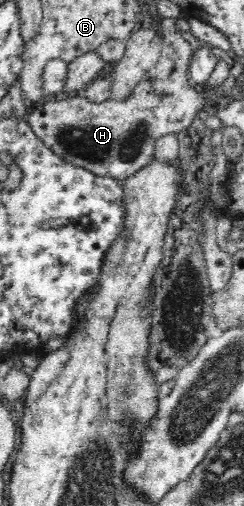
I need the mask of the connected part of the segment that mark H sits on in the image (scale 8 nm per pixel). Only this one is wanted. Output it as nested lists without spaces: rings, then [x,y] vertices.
[[[161,18],[159,20],[160,25],[162,26],[162,34],[160,34],[159,38],[161,38],[161,58],[159,58],[158,63],[155,65],[155,68],[151,68],[147,74],[145,74],[145,78],[141,80],[139,84],[132,90],[132,94],[125,99],[117,100],[117,99],[108,99],[101,103],[95,103],[93,101],[89,101],[86,97],[80,94],[73,94],[68,99],[59,100],[59,102],[49,102],[45,104],[45,106],[41,106],[41,108],[36,108],[34,111],[28,116],[26,119],[30,121],[31,128],[34,129],[34,133],[55,153],[61,160],[65,162],[74,164],[75,166],[86,168],[91,172],[99,176],[111,177],[114,179],[118,179],[120,181],[124,181],[127,177],[133,176],[138,170],[141,170],[146,165],[149,165],[151,160],[154,158],[155,151],[153,150],[153,146],[155,146],[155,142],[157,142],[157,138],[163,136],[164,134],[176,134],[185,130],[189,124],[191,124],[191,120],[202,110],[204,109],[204,105],[207,102],[207,97],[205,96],[205,90],[203,93],[197,92],[194,84],[189,79],[189,68],[190,68],[190,59],[193,56],[191,52],[191,46],[189,42],[183,38],[183,34],[181,34],[181,30],[177,28],[177,24],[175,24],[175,18]]]

